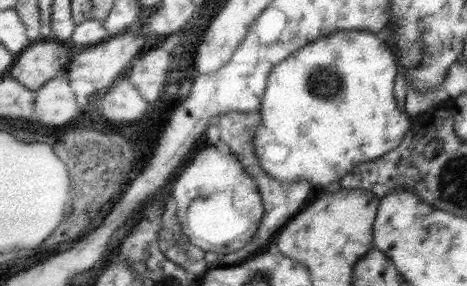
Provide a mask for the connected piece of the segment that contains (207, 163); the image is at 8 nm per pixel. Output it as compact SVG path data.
M208 142L185 169L175 182L171 190L170 201L176 204L176 214L181 231L195 247L200 247L205 253L217 252L231 254L247 245L258 230L264 214L264 207L258 186L252 176L249 176L239 162L239 158L232 152L221 154L216 145Z

